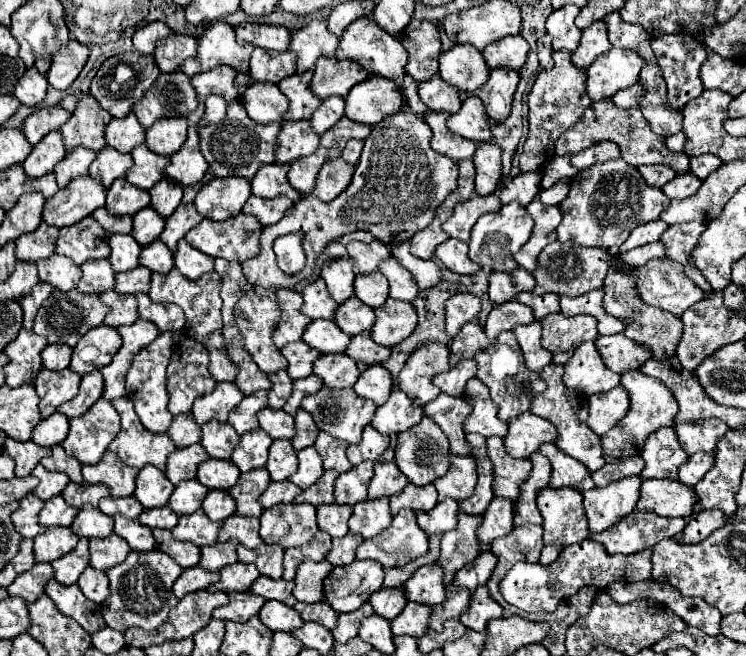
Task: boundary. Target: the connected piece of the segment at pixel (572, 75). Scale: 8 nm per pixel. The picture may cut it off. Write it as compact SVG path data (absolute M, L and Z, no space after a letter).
M553 51L553 69L539 71L533 89L527 95L529 105L529 135L525 141L525 149L521 155L521 171L539 171L543 161L549 161L555 155L555 141L559 135L575 125L587 105L591 105L591 99L585 91L585 71L575 67L571 63L569 51Z

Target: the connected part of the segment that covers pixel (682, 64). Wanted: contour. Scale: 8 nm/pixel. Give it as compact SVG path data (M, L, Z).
M685 33L655 37L651 43L651 49L657 57L657 65L663 71L663 79L667 83L667 101L671 103L671 107L681 109L691 99L699 97L699 93L703 91L703 83L699 79L699 67L707 57L705 49L701 45L697 45L697 41L691 35L685 35Z

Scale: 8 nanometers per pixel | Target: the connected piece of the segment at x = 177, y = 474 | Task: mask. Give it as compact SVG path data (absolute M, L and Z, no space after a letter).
M195 443L185 449L175 449L171 457L167 457L167 469L165 477L177 485L179 481L193 479L197 475L197 467L201 461L207 461L207 451L203 449L201 443Z

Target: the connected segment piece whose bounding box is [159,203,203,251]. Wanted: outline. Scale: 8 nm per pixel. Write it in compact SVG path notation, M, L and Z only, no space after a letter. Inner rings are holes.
M183 203L177 207L177 211L165 221L165 229L163 233L159 235L159 239L171 249L175 251L177 249L177 241L185 237L185 233L189 229L193 229L195 225L199 225L199 221L203 219L203 215L195 209L193 203Z

